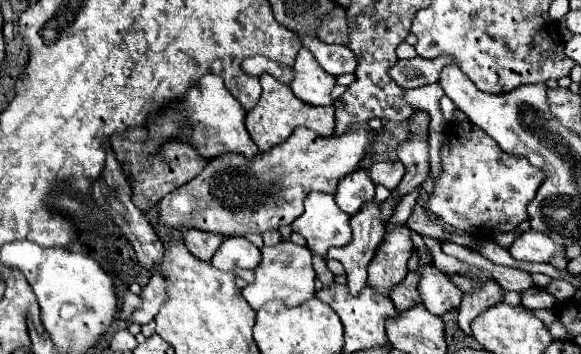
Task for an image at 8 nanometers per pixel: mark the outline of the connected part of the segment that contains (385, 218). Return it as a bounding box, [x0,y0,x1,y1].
[381,110,429,224]

